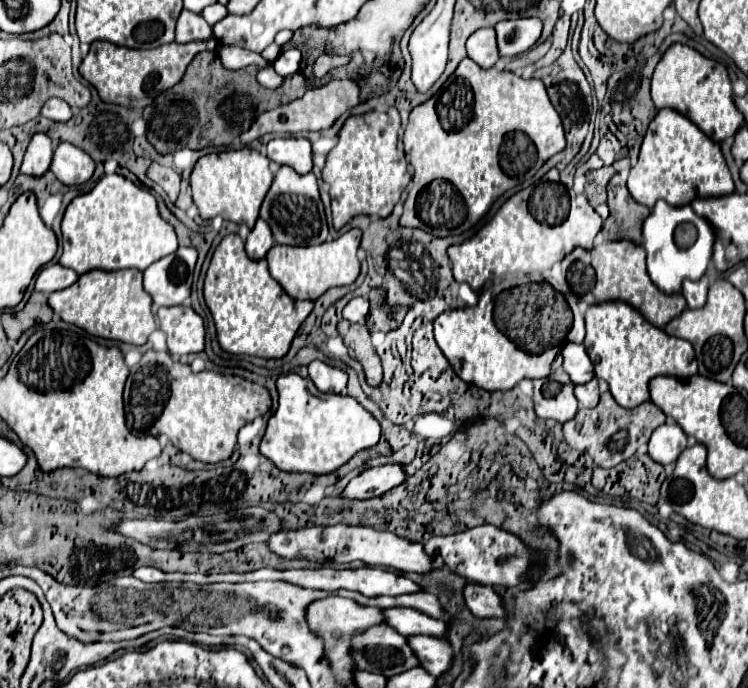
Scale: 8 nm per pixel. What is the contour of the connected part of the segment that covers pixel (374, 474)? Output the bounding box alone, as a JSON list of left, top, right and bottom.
[342,463,408,499]

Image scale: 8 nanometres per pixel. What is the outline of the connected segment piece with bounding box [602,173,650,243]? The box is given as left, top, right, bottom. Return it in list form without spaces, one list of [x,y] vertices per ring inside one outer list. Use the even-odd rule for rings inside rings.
[[[616,173],[608,183],[608,207],[610,217],[602,227],[604,239],[630,239],[634,243],[642,243],[642,223],[650,209],[630,197],[626,189],[626,177],[622,173]]]

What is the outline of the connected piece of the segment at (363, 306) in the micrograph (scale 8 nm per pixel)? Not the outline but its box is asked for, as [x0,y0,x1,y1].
[344,297,370,323]

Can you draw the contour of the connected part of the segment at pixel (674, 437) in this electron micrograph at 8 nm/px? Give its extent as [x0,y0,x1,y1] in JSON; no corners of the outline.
[648,421,688,465]

